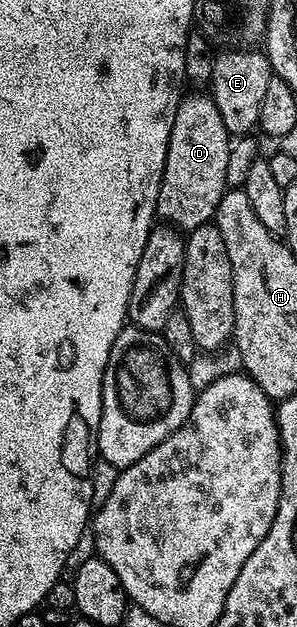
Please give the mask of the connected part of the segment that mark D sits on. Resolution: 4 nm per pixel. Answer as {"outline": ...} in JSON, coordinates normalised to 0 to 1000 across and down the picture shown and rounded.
{"outline":[[[646,145],[636,155],[633,150],[609,153],[606,169],[586,183],[586,203],[572,209],[552,278],[532,305],[525,344],[542,354],[609,368],[643,368],[704,357],[724,348],[734,324],[771,300],[761,292],[761,258],[778,233],[768,204],[761,196],[747,196],[747,183],[734,183],[734,171],[710,152],[687,145]]]}

